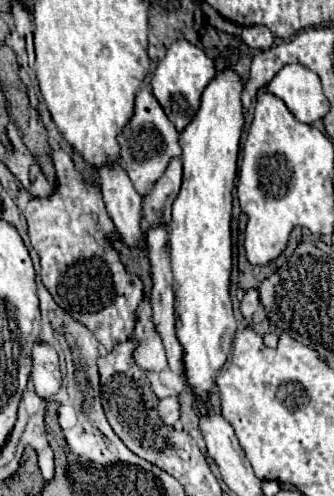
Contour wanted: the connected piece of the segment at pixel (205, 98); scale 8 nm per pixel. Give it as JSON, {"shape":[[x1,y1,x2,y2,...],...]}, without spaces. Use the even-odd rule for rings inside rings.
{"shape":[[221,70,205,88,201,96,201,106,189,126,181,132,179,144,183,148,183,186,173,202,173,220,169,224,169,246,171,246,171,268,173,268,173,292,175,292,175,312,181,324,177,324,179,342,185,348,185,376,191,390,199,396,197,404,205,410,205,396,215,382,219,368,227,362,231,350,231,340,235,336,235,318,229,298,229,274,231,274,231,202,233,186,237,176,237,154,241,132,245,126,243,104,241,104,243,82,237,72]]}

